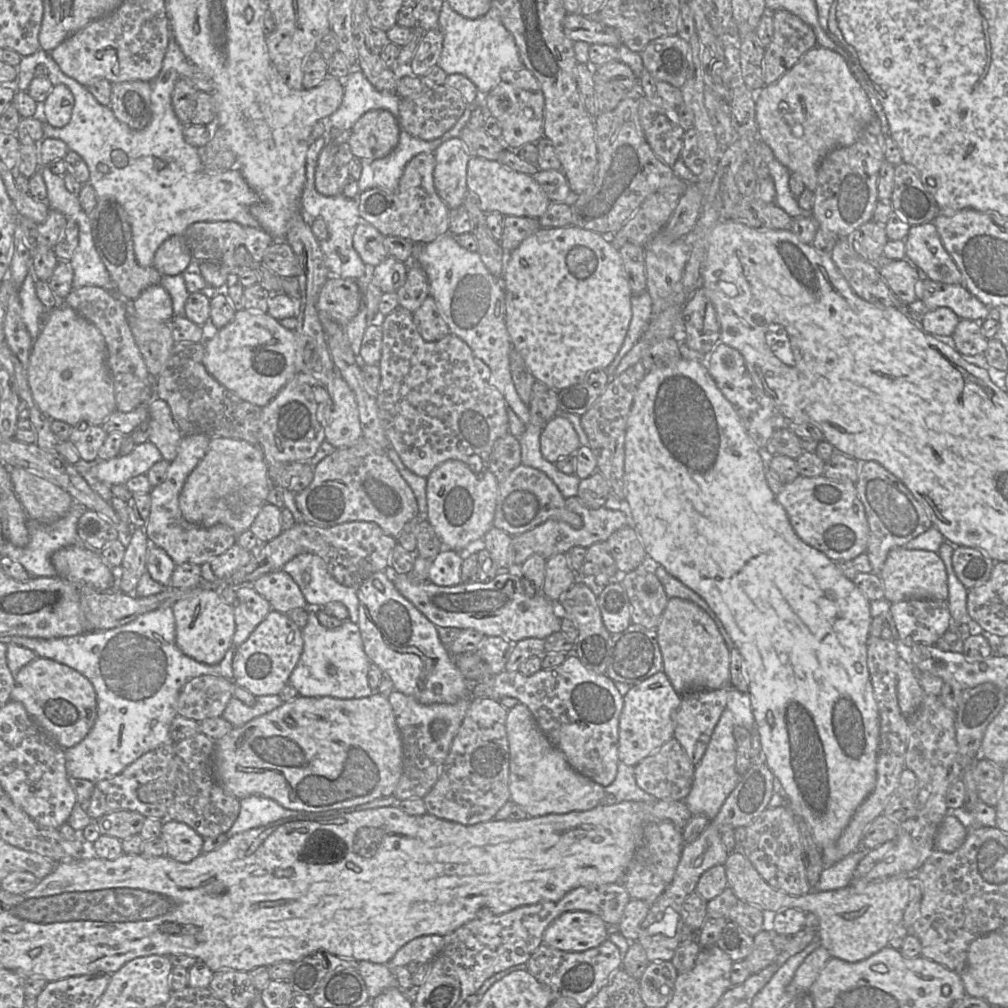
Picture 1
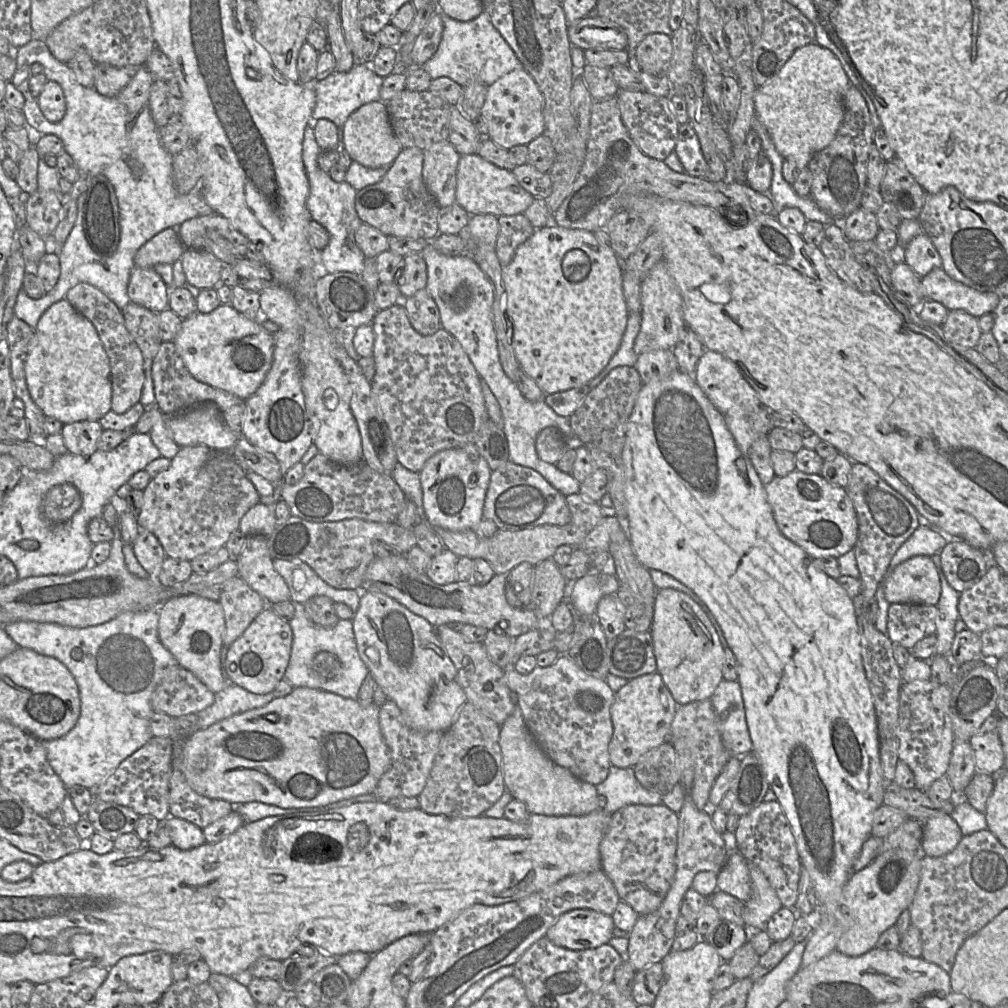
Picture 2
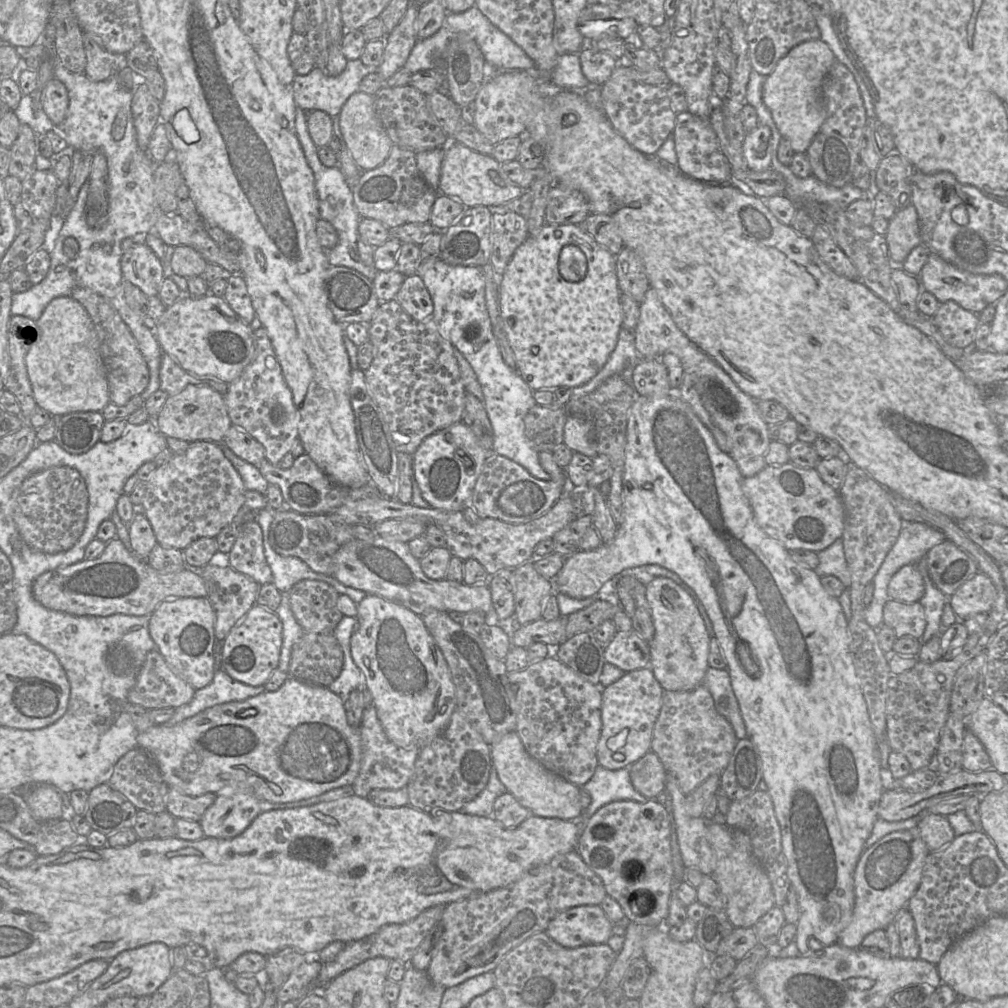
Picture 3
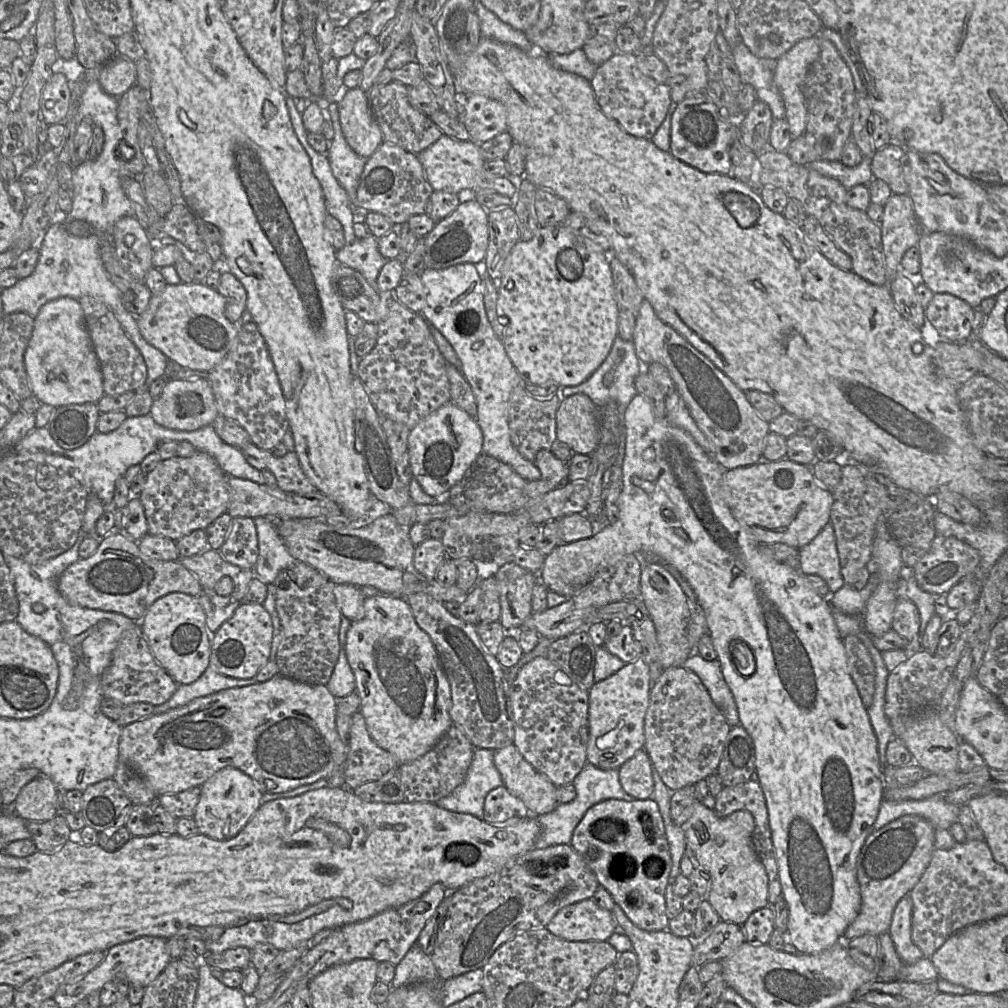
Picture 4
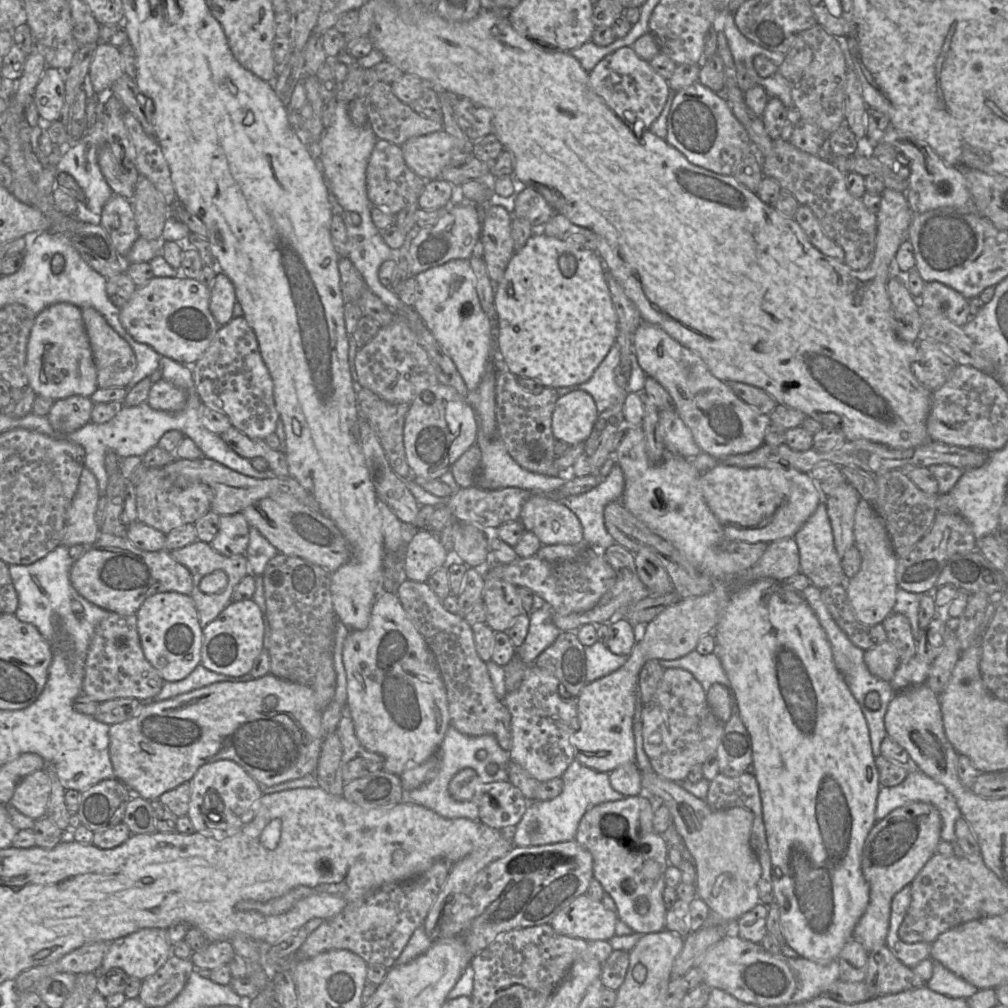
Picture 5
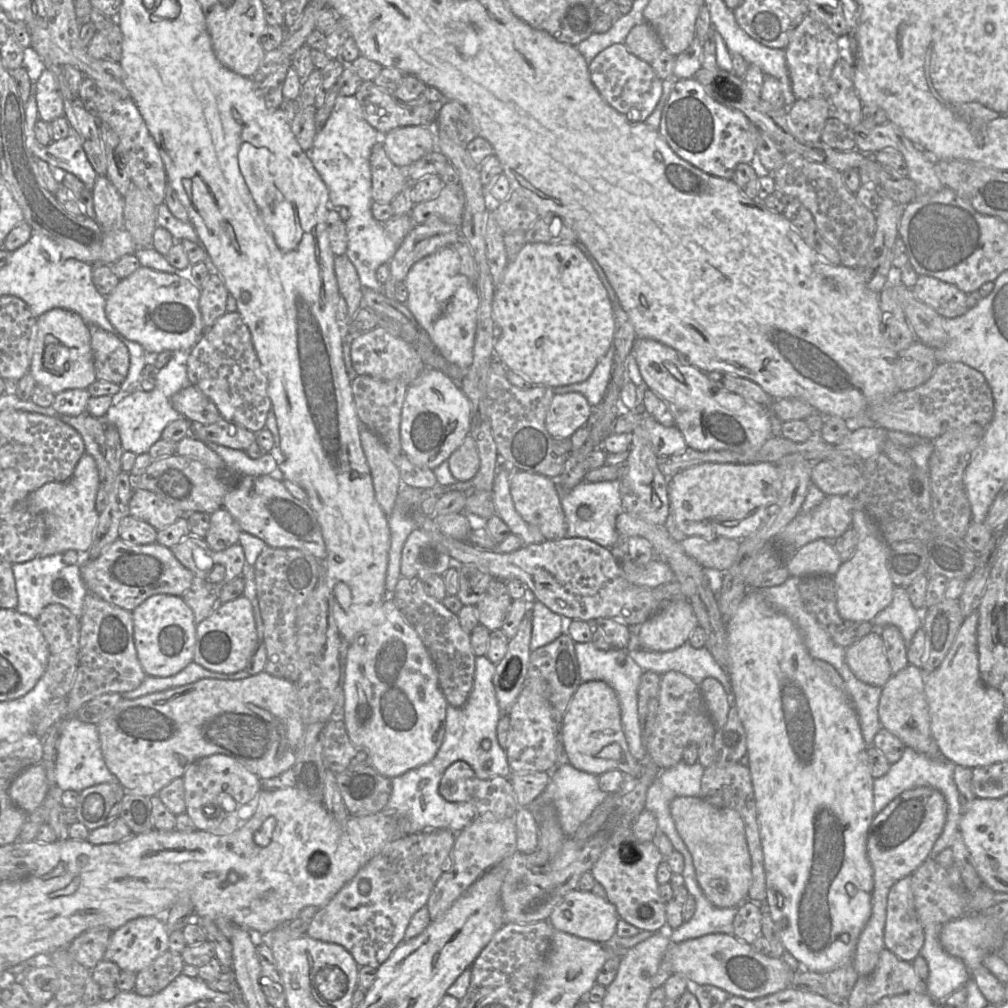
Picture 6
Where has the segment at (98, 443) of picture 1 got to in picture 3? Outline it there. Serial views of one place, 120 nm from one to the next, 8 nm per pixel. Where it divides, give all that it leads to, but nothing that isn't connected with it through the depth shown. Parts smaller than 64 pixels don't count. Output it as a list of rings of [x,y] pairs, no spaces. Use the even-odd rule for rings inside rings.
[[[71,412],[62,416],[52,416],[56,419],[54,441],[70,454],[80,455],[89,451],[99,440],[104,425],[101,412]]]

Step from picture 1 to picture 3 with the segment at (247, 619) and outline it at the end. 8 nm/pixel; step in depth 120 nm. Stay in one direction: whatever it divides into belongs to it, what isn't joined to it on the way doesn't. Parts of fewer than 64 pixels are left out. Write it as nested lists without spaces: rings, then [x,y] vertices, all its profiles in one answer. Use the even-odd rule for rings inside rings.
[[[208,563],[202,567],[193,567],[196,573],[203,578],[208,589],[207,598],[210,600],[215,611],[215,636],[224,641],[231,629],[239,620],[254,606],[259,593],[260,584],[250,577],[233,569],[231,566],[218,566]],[[236,585],[237,592],[232,592],[231,587]]]

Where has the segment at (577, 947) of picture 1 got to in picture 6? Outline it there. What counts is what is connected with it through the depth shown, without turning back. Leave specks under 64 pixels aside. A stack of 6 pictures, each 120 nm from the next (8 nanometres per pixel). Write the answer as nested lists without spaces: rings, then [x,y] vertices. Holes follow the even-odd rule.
[[[577,888],[565,895],[547,921],[550,922],[555,930],[594,942],[604,943],[616,936],[618,920],[617,909],[608,899],[594,894],[593,891],[581,891]]]

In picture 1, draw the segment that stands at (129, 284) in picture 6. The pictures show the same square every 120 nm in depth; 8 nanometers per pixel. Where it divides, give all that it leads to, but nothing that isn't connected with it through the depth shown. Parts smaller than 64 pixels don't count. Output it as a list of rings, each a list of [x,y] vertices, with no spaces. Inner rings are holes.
[[[239,310],[233,320],[219,330],[212,329],[209,322],[203,326],[205,352],[202,363],[207,372],[220,384],[241,399],[264,407],[296,373],[295,356],[297,339],[295,332],[283,327],[267,312]]]

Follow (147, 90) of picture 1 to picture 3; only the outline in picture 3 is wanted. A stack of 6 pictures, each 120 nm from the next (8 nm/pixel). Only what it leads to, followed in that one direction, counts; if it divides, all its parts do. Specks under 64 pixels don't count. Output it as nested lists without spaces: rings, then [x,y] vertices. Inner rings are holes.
[[[83,33],[83,44],[87,59],[84,74],[92,81],[104,81],[129,69],[125,54],[105,50],[85,33]]]

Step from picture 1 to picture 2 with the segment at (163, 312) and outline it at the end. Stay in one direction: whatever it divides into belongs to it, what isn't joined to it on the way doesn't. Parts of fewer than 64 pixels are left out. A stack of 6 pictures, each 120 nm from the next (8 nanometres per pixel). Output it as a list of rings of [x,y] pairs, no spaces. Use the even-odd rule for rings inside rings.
[[[134,266],[127,289],[130,302],[155,313],[169,308],[169,289],[154,268]]]

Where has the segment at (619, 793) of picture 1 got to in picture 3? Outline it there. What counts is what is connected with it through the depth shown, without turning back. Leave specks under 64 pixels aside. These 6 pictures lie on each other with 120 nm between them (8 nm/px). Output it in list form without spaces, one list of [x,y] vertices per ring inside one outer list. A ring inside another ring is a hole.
[[[600,765],[597,766],[594,775],[592,778],[585,783],[582,787],[585,791],[589,793],[591,796],[590,805],[583,810],[583,814],[579,819],[576,820],[568,820],[568,821],[576,821],[579,825],[580,829],[585,826],[588,822],[588,819],[602,806],[614,802],[614,801],[636,801],[639,803],[646,803],[650,801],[648,797],[645,797],[641,793],[635,790],[632,785],[630,779],[629,768],[622,768],[618,770],[609,770]]]

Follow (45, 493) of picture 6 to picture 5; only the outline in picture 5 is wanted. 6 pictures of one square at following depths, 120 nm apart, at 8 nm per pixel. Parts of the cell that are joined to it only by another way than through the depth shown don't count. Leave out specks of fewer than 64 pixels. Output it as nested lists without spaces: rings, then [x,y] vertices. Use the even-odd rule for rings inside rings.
[[[84,467],[78,489],[66,515],[66,527],[61,545],[92,546],[101,535],[95,521],[95,511],[101,494],[98,482],[90,469]]]

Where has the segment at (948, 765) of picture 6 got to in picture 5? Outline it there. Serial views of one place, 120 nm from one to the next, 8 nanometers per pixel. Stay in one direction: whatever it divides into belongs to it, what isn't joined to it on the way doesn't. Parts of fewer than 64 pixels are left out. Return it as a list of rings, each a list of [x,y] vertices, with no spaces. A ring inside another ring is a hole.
[[[910,767],[910,771],[905,780],[894,787],[880,788],[877,805],[876,805],[876,821],[884,819],[889,813],[896,808],[905,806],[911,802],[925,802],[935,806],[941,816],[942,828],[941,828],[941,840],[953,843],[956,841],[955,823],[962,817],[961,811],[957,805],[957,802],[953,795],[943,786],[937,783],[929,776],[925,775],[918,769]]]

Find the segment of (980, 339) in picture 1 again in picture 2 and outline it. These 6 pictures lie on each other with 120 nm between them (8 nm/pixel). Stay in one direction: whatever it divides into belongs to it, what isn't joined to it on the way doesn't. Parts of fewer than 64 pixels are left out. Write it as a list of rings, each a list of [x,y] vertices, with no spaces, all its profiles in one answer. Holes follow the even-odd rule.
[[[950,310],[941,329],[947,341],[965,348],[974,349],[981,337],[978,318],[964,310]]]

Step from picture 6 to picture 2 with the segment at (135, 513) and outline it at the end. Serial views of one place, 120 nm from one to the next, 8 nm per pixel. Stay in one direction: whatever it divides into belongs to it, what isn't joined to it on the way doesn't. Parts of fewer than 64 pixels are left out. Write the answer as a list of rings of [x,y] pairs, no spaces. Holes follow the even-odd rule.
[[[205,445],[183,446],[171,459],[169,467],[150,480],[143,490],[143,506],[138,526],[153,533],[166,557],[192,561],[199,555],[224,547],[230,535],[240,528],[242,517],[256,504],[260,494],[246,477],[232,451],[213,450]]]

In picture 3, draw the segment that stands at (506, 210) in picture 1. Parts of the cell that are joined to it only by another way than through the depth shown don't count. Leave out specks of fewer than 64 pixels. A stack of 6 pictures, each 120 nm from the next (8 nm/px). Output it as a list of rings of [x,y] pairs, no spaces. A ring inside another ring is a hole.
[[[449,141],[444,148],[438,193],[446,195],[463,206],[492,207],[519,197],[523,189],[507,178],[501,164],[492,156],[473,151],[457,141]]]

